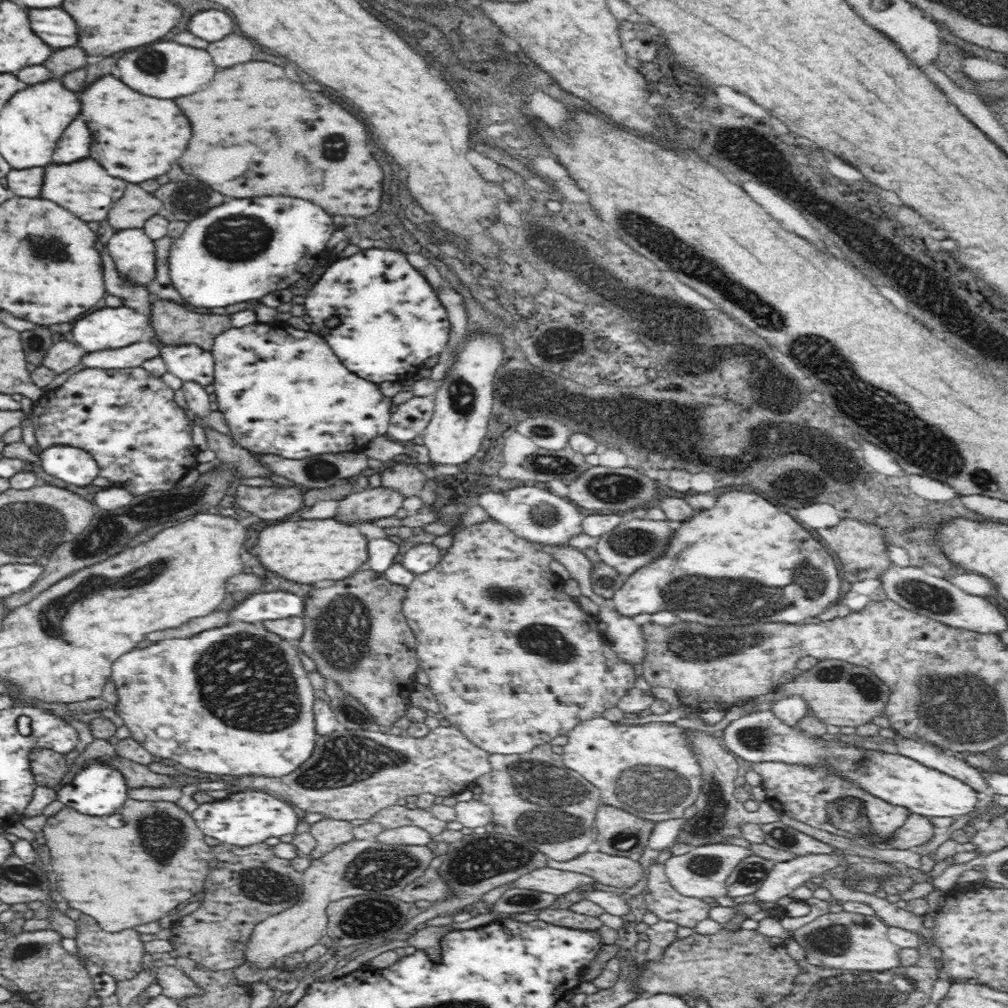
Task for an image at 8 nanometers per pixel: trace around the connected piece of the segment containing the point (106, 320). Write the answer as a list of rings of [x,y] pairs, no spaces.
[[[126,305],[102,308],[78,320],[72,336],[86,352],[112,350],[146,338],[146,332],[150,332],[148,324],[150,320],[146,314],[126,308]]]

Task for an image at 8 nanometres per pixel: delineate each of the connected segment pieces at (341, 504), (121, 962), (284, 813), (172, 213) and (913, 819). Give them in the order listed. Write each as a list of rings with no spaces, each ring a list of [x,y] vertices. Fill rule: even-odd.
[[[369,486],[362,492],[353,493],[338,500],[336,518],[338,522],[352,525],[373,523],[375,520],[394,517],[403,507],[404,497],[394,489]]]
[[[81,916],[75,920],[77,936],[74,938],[78,945],[85,951],[79,956],[72,953],[80,963],[86,966],[86,962],[99,966],[104,974],[112,976],[115,982],[130,980],[142,970],[142,956],[145,945],[140,940],[140,934],[136,929],[126,929],[118,933],[104,931],[90,916]]]
[[[240,792],[232,794],[220,802],[210,804],[199,804],[198,808],[191,814],[196,821],[197,827],[206,836],[212,836],[224,844],[236,844],[245,848],[250,845],[264,843],[270,836],[286,836],[296,833],[299,814],[296,808],[290,808],[282,800],[276,800],[269,793],[262,792]]]
[[[184,180],[184,182],[170,182],[160,186],[154,192],[156,198],[164,202],[160,216],[172,220],[194,220],[207,210],[226,202],[228,198],[218,194],[216,190],[210,190],[206,184],[198,180]]]
[[[911,813],[908,820],[894,833],[890,846],[904,850],[910,846],[932,843],[935,828],[930,817]]]

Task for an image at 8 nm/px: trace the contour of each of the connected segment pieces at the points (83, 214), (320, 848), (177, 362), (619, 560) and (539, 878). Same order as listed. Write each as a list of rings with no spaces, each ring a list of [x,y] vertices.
[[[84,158],[82,162],[74,162],[74,166],[46,166],[44,168],[44,186],[42,186],[42,198],[58,202],[60,206],[66,206],[72,214],[78,214],[78,218],[86,222],[100,222],[108,216],[114,202],[124,194],[126,182],[112,178],[106,174],[106,170],[92,158]]]
[[[322,818],[310,826],[309,831],[316,839],[316,848],[307,856],[310,859],[317,859],[328,854],[338,844],[348,842],[355,838],[353,833],[353,823]]]
[[[194,344],[188,346],[162,346],[162,358],[167,372],[181,378],[184,383],[196,382],[203,388],[214,385],[215,362],[211,351]]]
[[[634,518],[597,537],[596,550],[600,561],[627,577],[638,568],[658,559],[666,553],[670,543],[670,532],[678,528],[678,521],[656,521],[649,518]]]
[[[550,867],[538,868],[529,874],[520,876],[514,882],[515,888],[520,890],[534,890],[558,897],[561,895],[576,896],[578,895],[578,889],[582,886],[593,887],[596,884],[599,884],[598,881],[590,876],[554,870]]]

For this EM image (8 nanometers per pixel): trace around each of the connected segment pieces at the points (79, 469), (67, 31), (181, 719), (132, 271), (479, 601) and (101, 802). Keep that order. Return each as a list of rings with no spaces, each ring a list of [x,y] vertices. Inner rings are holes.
[[[53,445],[49,449],[36,450],[42,468],[68,484],[90,485],[99,475],[94,458],[84,450],[65,445]]]
[[[28,8],[30,10],[30,26],[34,26],[34,34],[38,34],[46,44],[54,48],[76,46],[76,22],[62,8]]]
[[[233,621],[236,624],[226,624],[218,628],[205,630],[194,634],[192,638],[170,638],[152,641],[152,644],[145,648],[136,648],[129,653],[122,654],[112,666],[111,682],[115,684],[116,705],[114,709],[124,720],[124,726],[132,734],[132,738],[139,742],[148,752],[156,757],[169,758],[179,762],[184,768],[206,772],[206,774],[230,774],[230,776],[252,776],[280,778],[294,772],[303,762],[310,758],[314,752],[315,742],[319,735],[315,729],[315,716],[313,707],[302,706],[306,698],[306,690],[310,690],[310,698],[314,698],[314,689],[308,682],[308,672],[302,668],[302,662],[298,658],[298,650],[292,648],[290,642],[278,638],[278,634],[270,634],[264,625],[244,624],[242,621]],[[158,726],[170,726],[174,732],[172,736],[159,736],[155,734]]]
[[[122,230],[108,242],[108,253],[126,283],[149,287],[155,278],[155,244],[145,230]]]
[[[494,519],[468,526],[466,530],[452,536],[454,544],[447,548],[438,564],[432,570],[416,575],[407,586],[401,611],[415,635],[415,654],[419,660],[419,668],[429,677],[429,687],[438,701],[439,713],[450,725],[458,727],[470,742],[489,754],[518,756],[529,753],[556,736],[566,735],[581,722],[600,717],[604,710],[614,707],[620,696],[627,696],[629,691],[635,690],[637,675],[634,666],[622,660],[618,653],[611,649],[609,640],[599,629],[598,615],[582,610],[576,600],[572,600],[572,596],[564,592],[564,580],[550,569],[552,555],[544,550],[543,544],[516,536],[511,529]]]
[[[92,764],[80,774],[77,773],[68,786],[57,790],[57,800],[88,816],[108,816],[114,814],[120,806],[124,806],[124,802],[128,800],[126,794],[129,794],[129,790],[120,771],[110,765]]]

